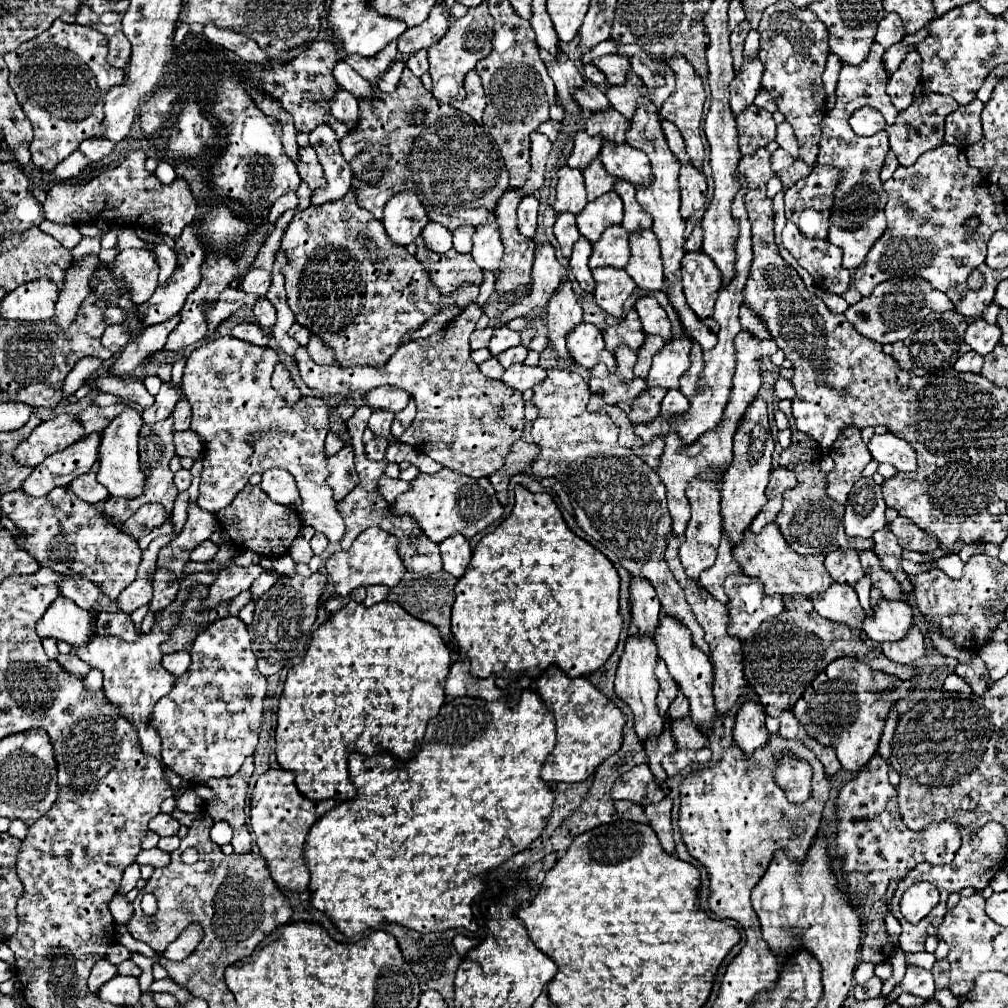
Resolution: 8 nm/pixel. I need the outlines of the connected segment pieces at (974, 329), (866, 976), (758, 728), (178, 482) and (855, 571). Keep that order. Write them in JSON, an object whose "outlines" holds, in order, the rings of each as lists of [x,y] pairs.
{"outlines":[[[[983,319],[969,323],[965,333],[965,343],[979,355],[989,355],[993,347],[1001,339],[1001,329],[997,325],[989,325]]],[[[861,963],[861,965],[855,969],[855,983],[863,985],[863,983],[869,981],[873,975],[875,975],[875,965],[871,965],[871,963]]],[[[745,703],[737,713],[737,723],[733,729],[735,745],[745,753],[753,755],[757,749],[767,747],[769,731],[765,727],[765,711],[757,703]]],[[[185,469],[177,471],[177,473],[173,475],[173,483],[175,483],[175,487],[177,487],[179,491],[185,491],[185,489],[191,485],[191,473],[185,471]]],[[[845,549],[845,551],[831,551],[825,557],[825,567],[833,581],[843,585],[855,585],[859,579],[865,577],[861,563],[859,563],[859,551]]]]}

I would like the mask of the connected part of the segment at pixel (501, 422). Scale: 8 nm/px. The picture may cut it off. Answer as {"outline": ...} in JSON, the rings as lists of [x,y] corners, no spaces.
{"outline":[[[469,303],[467,309],[447,323],[441,331],[427,339],[415,339],[397,349],[389,359],[387,367],[349,367],[339,369],[337,365],[317,365],[299,347],[295,353],[301,379],[309,389],[317,389],[325,395],[359,397],[379,385],[395,385],[405,389],[417,403],[417,417],[411,427],[399,437],[401,443],[413,445],[415,449],[429,455],[433,461],[447,469],[469,477],[489,477],[493,471],[503,467],[513,443],[523,437],[525,413],[521,391],[507,387],[503,381],[485,377],[469,357],[469,335],[475,329],[475,321],[483,315],[477,303]]]}

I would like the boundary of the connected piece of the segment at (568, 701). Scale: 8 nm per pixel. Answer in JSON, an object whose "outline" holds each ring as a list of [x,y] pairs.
{"outline":[[[551,665],[537,681],[537,693],[541,695],[545,707],[555,713],[557,721],[557,745],[547,757],[541,777],[551,781],[579,783],[593,775],[593,771],[621,747],[621,731],[625,725],[625,715],[611,699],[591,685],[585,677],[569,677],[557,665]]]}

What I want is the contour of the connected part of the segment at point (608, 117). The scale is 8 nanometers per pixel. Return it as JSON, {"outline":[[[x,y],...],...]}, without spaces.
{"outline":[[[605,109],[605,111],[599,111],[599,113],[593,113],[589,119],[587,119],[587,133],[593,137],[593,135],[601,135],[605,141],[611,141],[611,143],[625,143],[625,131],[629,127],[629,121],[623,119],[623,115],[619,115],[619,111],[615,109]]]}

